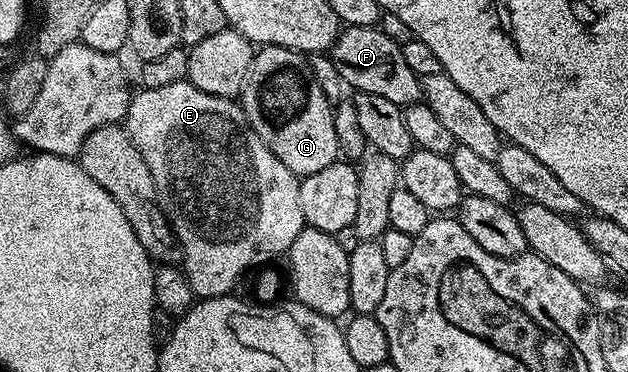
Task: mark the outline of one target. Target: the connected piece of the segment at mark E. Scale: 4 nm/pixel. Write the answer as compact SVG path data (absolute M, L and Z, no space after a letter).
M187 80L171 83L169 87L139 88L131 96L130 106L124 118L124 128L130 134L132 143L136 143L140 155L144 155L144 163L148 163L148 171L152 171L152 179L158 192L158 203L162 206L164 215L170 221L172 231L178 240L178 247L182 251L180 265L192 287L195 298L227 296L233 290L230 288L233 285L235 288L245 277L246 270L259 259L274 259L270 257L276 256L277 253L289 254L296 235L300 235L300 231L307 228L304 211L300 211L300 187L298 186L300 178L292 171L288 171L288 167L284 167L284 163L280 163L280 159L276 159L276 155L272 155L272 151L268 151L268 147L264 147L260 135L256 135L256 131L252 131L241 104L235 103L231 98L208 95Z

